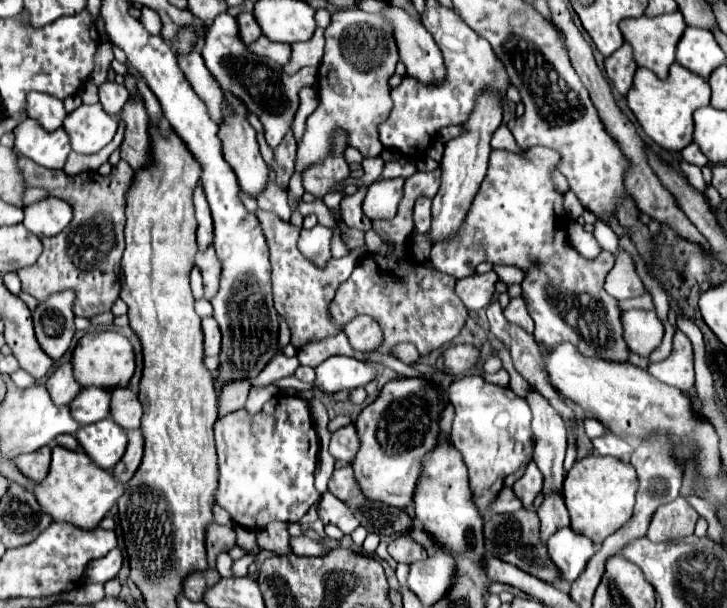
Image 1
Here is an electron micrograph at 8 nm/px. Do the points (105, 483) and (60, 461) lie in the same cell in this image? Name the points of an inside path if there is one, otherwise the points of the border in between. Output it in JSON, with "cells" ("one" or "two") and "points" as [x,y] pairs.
{"cells":"one","points":[[104,477],[64,470]]}

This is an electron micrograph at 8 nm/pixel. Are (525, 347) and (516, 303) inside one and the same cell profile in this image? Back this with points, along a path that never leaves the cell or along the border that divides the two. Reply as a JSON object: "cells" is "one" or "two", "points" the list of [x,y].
{"cells":"two","points":[[504,310],[504,315],[505,318],[508,320],[508,323],[516,324],[517,326],[519,326],[519,328],[523,328],[525,332],[533,334]]}

